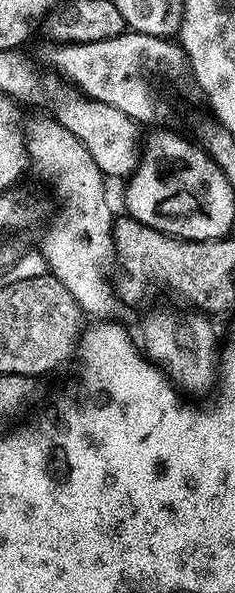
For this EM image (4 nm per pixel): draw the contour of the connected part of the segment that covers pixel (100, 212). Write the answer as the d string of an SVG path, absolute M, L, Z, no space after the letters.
M56 118L37 119L27 127L27 153L43 178L49 179L61 208L45 231L39 250L45 258L48 274L59 277L86 316L105 321L119 308L119 300L110 277L115 271L113 221L115 210L105 196L106 176L91 161L91 153L83 149L79 137L68 131Z

